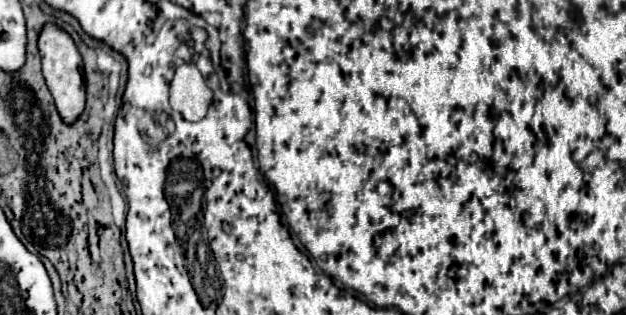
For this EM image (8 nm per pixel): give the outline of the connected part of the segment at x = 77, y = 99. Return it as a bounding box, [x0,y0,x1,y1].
[39,24,85,122]

